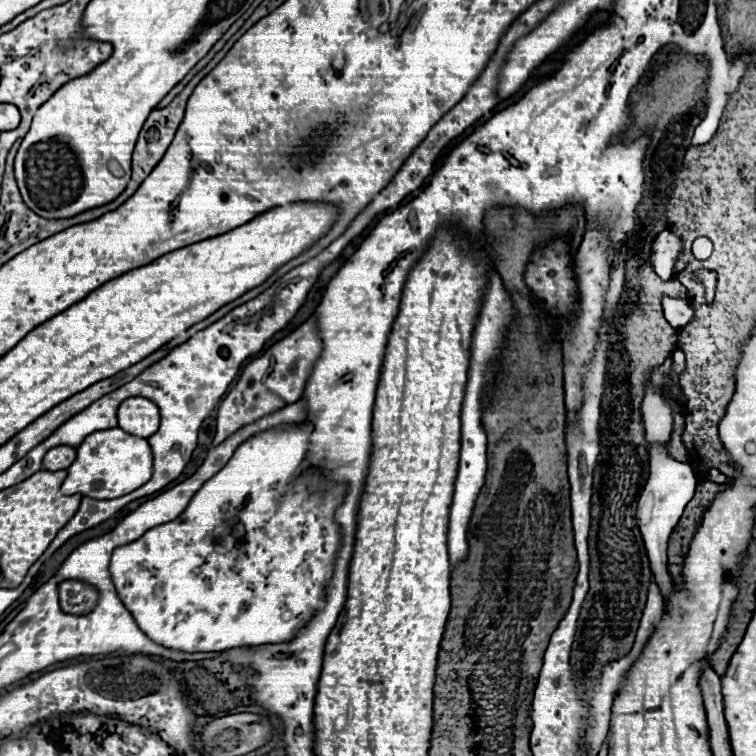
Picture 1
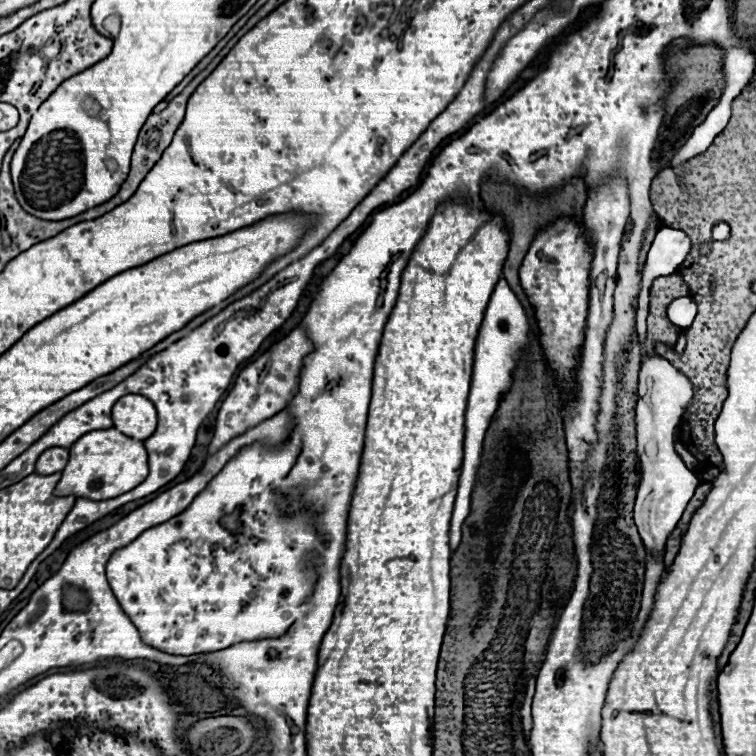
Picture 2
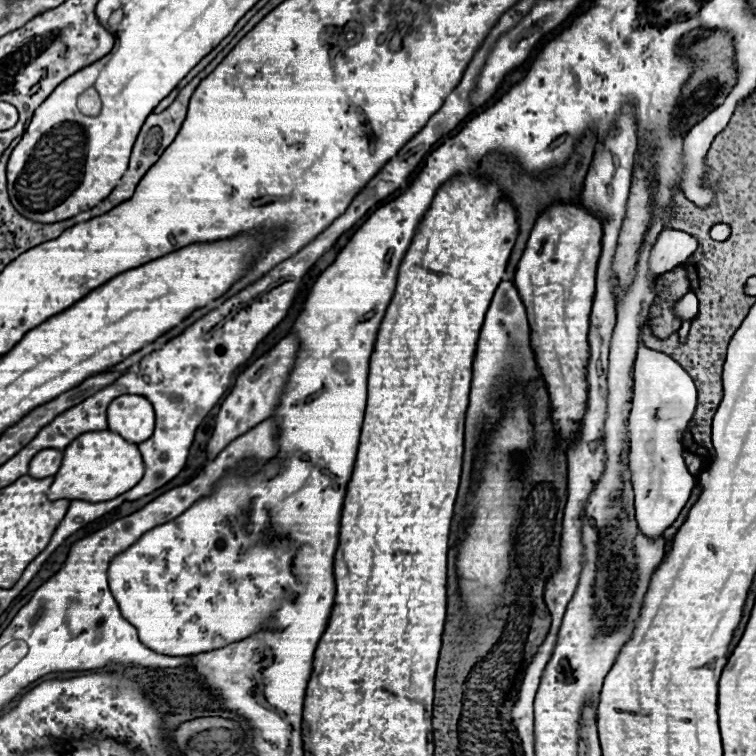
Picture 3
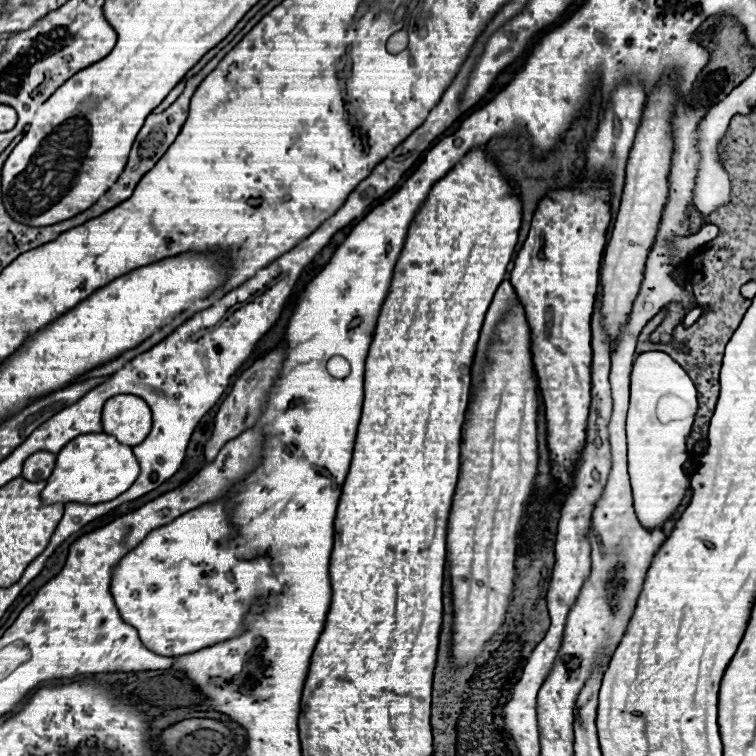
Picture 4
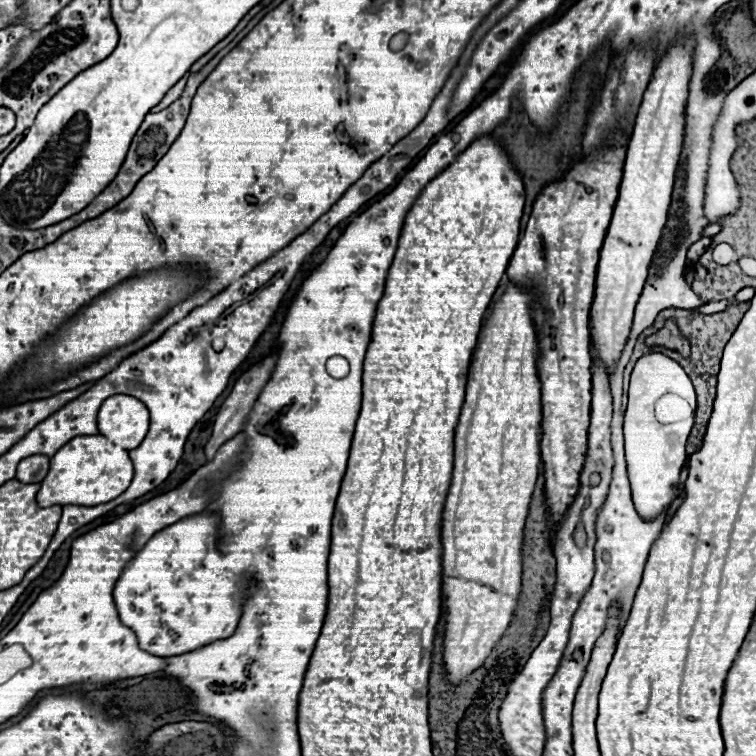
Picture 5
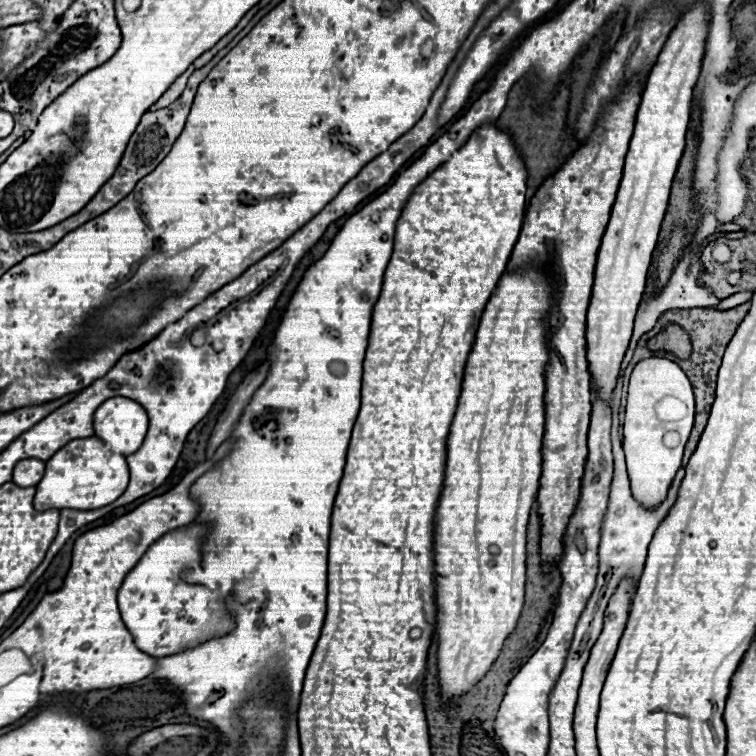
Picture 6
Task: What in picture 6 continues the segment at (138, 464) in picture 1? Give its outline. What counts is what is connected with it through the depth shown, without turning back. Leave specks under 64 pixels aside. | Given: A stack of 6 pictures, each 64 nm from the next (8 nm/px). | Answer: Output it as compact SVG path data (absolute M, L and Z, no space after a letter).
M78 438L60 448L48 462L46 474L36 486L34 508L38 512L52 508L72 508L72 510L94 510L112 504L118 496L124 494L128 486L128 464L126 458L110 450L100 438Z

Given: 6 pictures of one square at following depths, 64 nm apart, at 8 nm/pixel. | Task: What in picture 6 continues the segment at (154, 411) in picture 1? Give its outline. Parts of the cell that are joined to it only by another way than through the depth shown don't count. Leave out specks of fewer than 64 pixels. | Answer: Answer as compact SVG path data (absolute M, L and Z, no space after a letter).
M124 396L108 398L94 414L94 434L124 456L136 452L148 430L146 410Z

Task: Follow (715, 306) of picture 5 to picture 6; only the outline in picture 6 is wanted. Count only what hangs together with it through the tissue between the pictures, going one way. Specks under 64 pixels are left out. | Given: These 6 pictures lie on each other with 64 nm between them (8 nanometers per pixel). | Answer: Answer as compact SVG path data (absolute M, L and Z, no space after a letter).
M752 292L736 293L726 299L721 300L715 309L719 311L728 310L751 300L752 296Z

